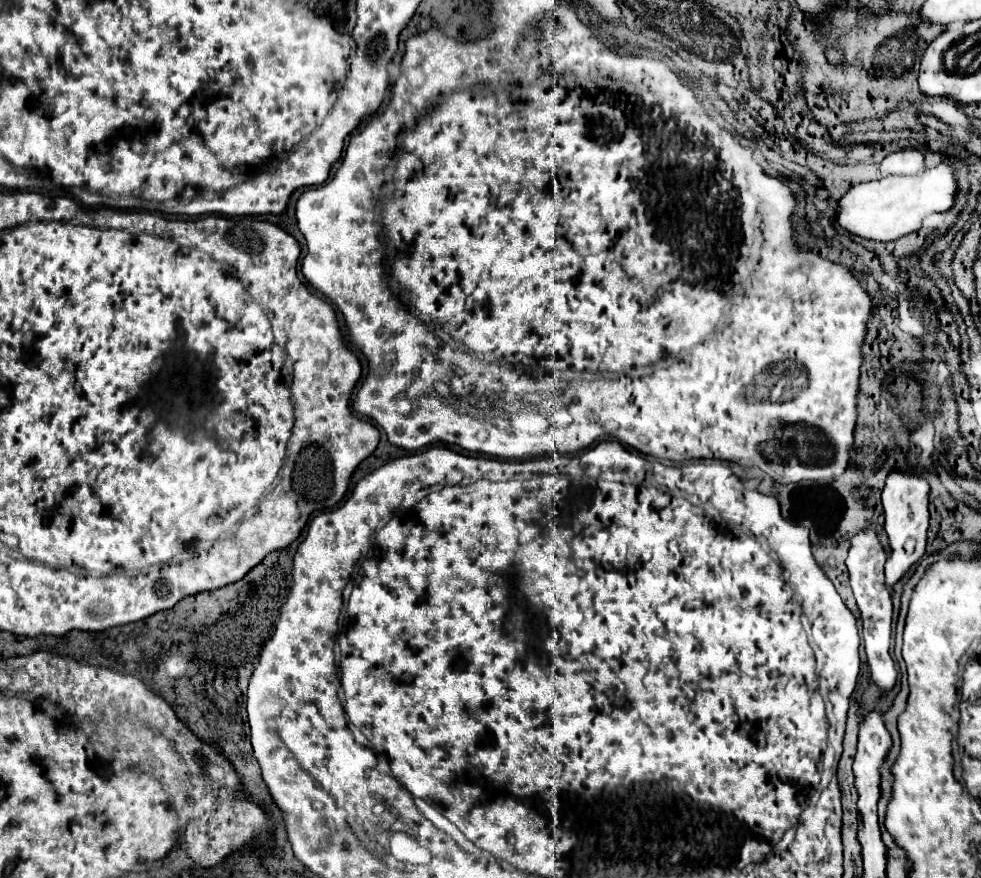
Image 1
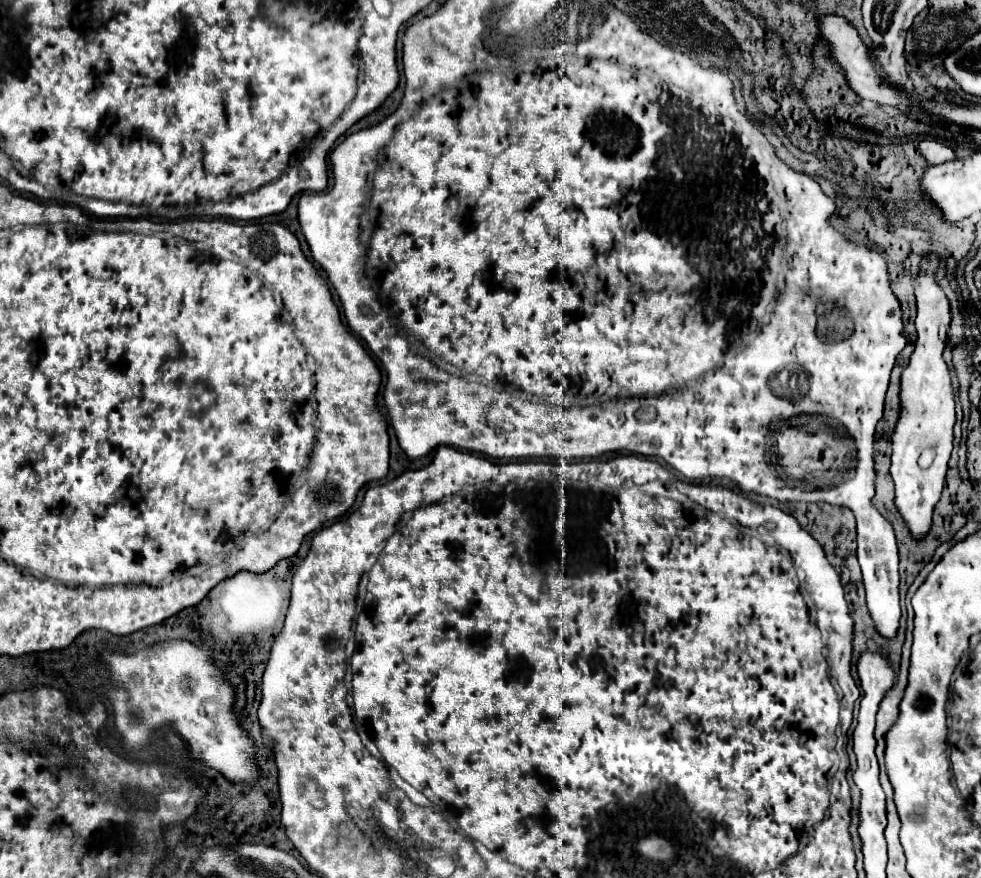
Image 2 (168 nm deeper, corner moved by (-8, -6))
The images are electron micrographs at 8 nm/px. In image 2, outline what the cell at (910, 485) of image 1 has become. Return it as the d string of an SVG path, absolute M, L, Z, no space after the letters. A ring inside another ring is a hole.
M936 255L924 257L920 265L920 275L916 279L916 303L918 303L918 317L916 317L916 331L918 341L916 349L910 357L910 365L902 373L902 413L892 435L892 467L890 475L896 485L896 509L902 515L912 539L920 541L930 533L932 527L932 513L936 503L942 495L944 475L948 471L948 459L952 451L952 427L956 423L954 417L954 399L952 399L952 385L950 373L942 359L942 351L946 347L946 337L950 329L950 303L944 291L934 281L934 269L938 265ZM926 449L934 449L936 457L930 469L922 469L918 465L920 455Z

